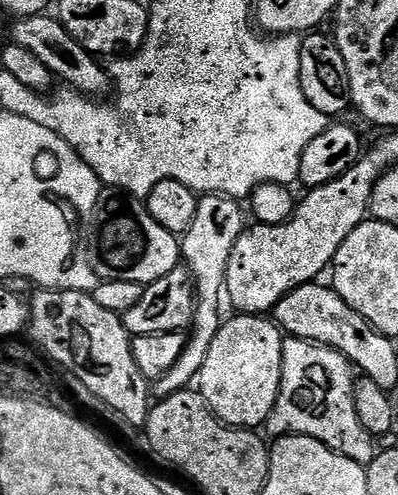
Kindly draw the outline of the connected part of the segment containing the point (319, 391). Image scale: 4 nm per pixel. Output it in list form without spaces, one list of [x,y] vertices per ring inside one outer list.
[[[287,337],[282,343],[282,383],[276,404],[266,417],[264,430],[267,435],[274,434],[275,439],[288,434],[299,434],[305,438],[320,440],[328,448],[348,456],[352,460],[369,464],[376,453],[375,439],[360,424],[356,416],[354,403],[355,367],[340,352],[327,346],[318,346],[315,342],[305,342],[299,338]]]

